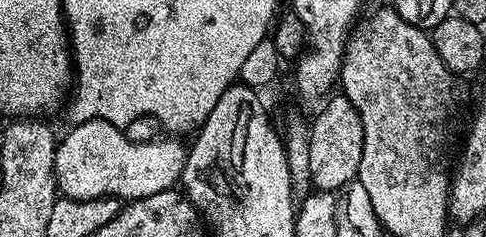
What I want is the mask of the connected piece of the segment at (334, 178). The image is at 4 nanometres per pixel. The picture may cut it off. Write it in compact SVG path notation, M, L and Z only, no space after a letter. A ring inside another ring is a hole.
M334 95L321 105L323 108L319 110L318 117L312 122L309 121L308 124L311 182L320 192L334 191L355 179L364 150L364 126L360 122L360 114L356 106L352 106L352 102L348 102L346 96Z

